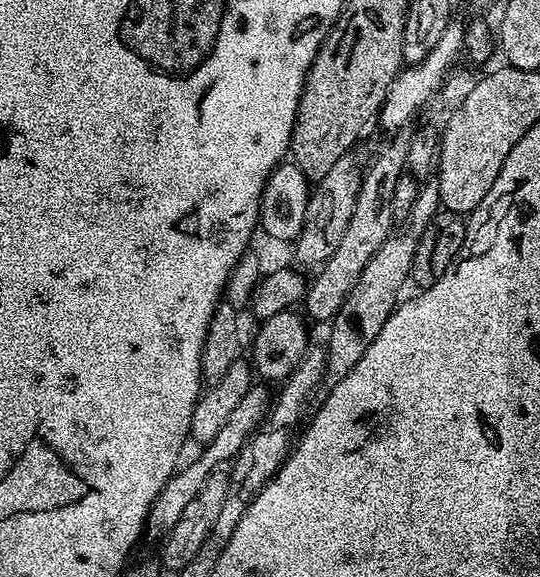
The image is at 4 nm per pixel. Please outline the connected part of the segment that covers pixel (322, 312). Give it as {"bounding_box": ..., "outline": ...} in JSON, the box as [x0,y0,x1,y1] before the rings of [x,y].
{"bounding_box":[303,135,408,322],"outline":[[[397,135],[390,145],[381,149],[381,154],[370,165],[369,171],[365,171],[361,178],[361,189],[358,192],[358,201],[351,214],[351,221],[347,225],[347,231],[339,242],[339,247],[325,263],[316,270],[317,278],[308,282],[303,309],[310,317],[317,321],[332,322],[333,318],[343,307],[344,300],[351,294],[351,289],[363,274],[371,257],[379,251],[395,229],[392,215],[392,200],[395,194],[395,185],[399,179],[407,173],[406,165],[408,153],[408,136]]]}

